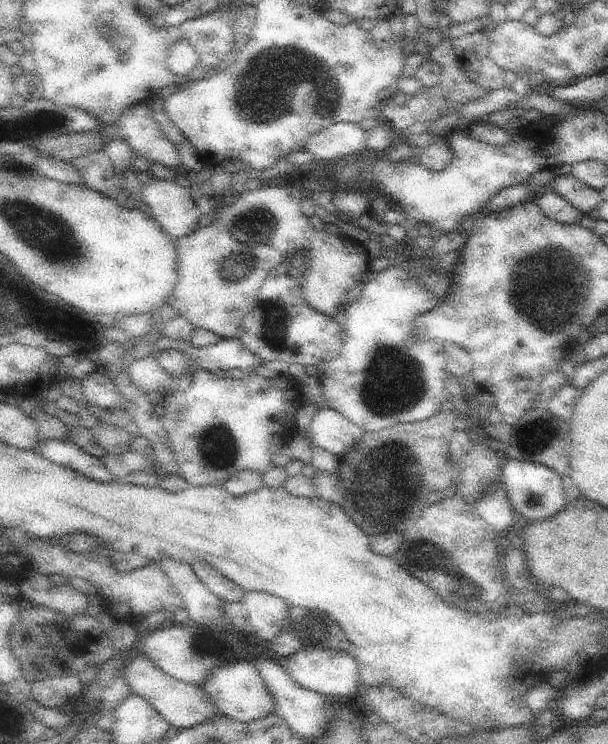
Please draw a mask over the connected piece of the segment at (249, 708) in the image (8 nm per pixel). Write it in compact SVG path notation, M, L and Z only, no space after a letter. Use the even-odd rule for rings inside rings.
M238 661L212 670L211 677L200 687L206 691L218 713L238 722L258 720L275 711L271 692L250 661Z

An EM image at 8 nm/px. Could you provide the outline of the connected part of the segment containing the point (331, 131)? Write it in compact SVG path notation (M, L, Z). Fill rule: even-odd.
M334 122L313 134L304 149L314 156L316 163L366 154L366 130L359 123Z

